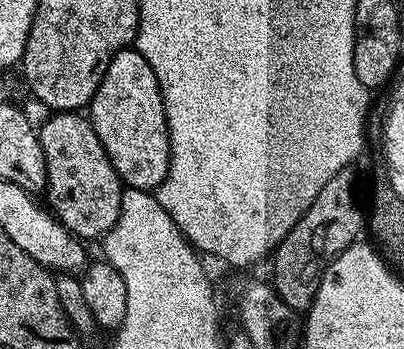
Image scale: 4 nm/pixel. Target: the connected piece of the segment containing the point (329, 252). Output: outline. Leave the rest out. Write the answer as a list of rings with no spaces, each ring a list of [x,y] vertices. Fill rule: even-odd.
[[[353,171],[337,172],[333,178],[316,194],[316,202],[308,206],[308,210],[292,226],[292,230],[285,236],[272,253],[274,260],[274,289],[288,302],[288,306],[295,310],[309,308],[316,281],[322,275],[323,268],[339,256],[349,244],[355,243],[358,236],[364,232],[364,208],[358,205],[358,196],[354,193]]]

